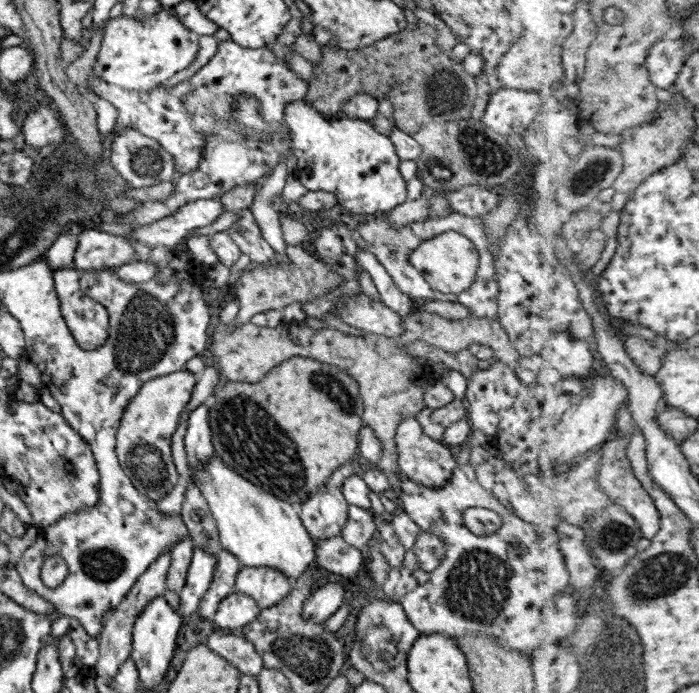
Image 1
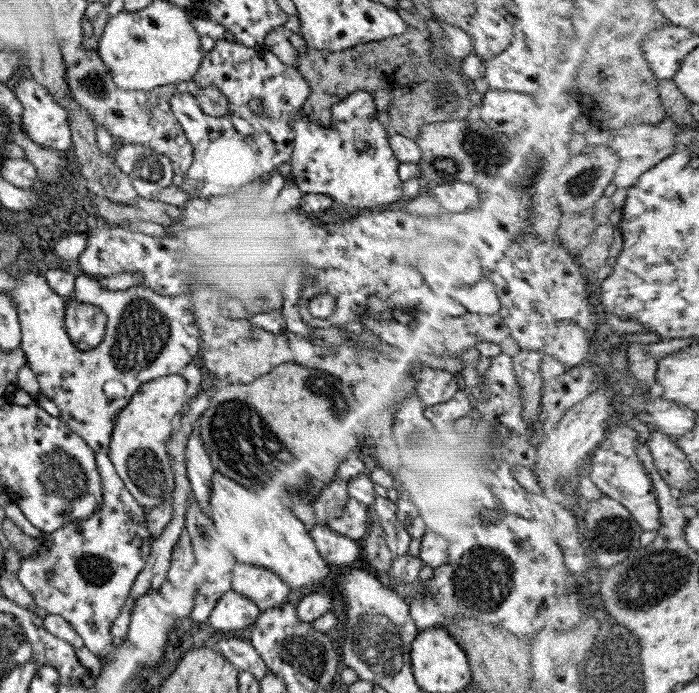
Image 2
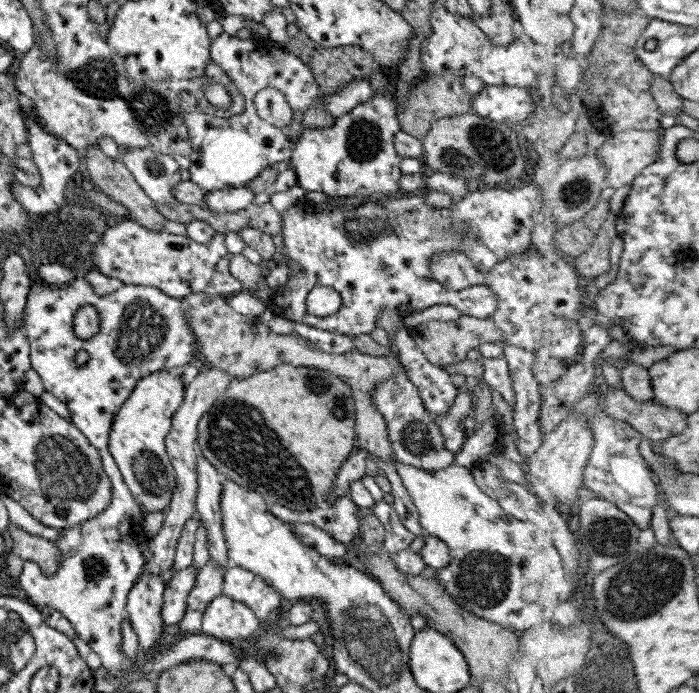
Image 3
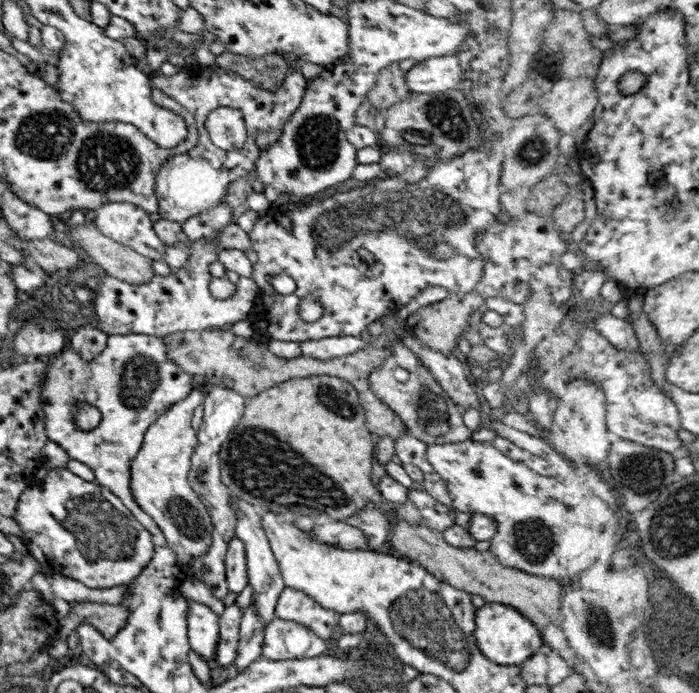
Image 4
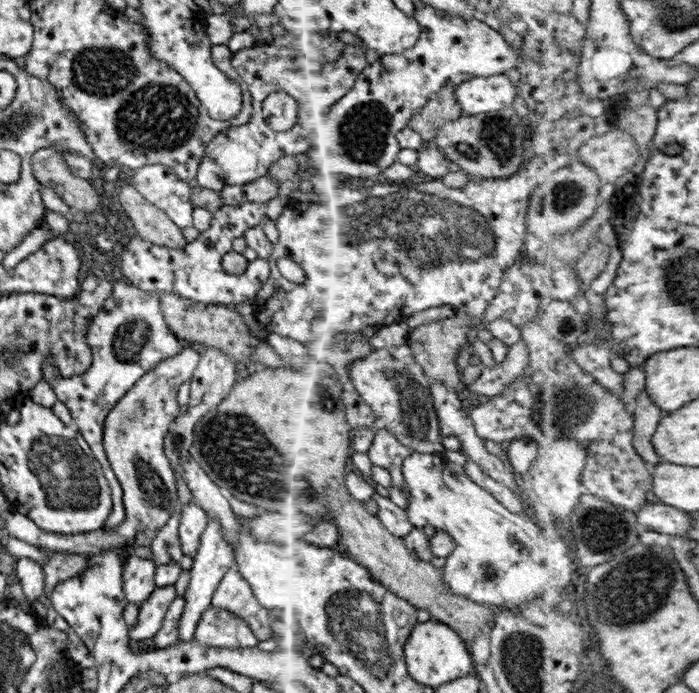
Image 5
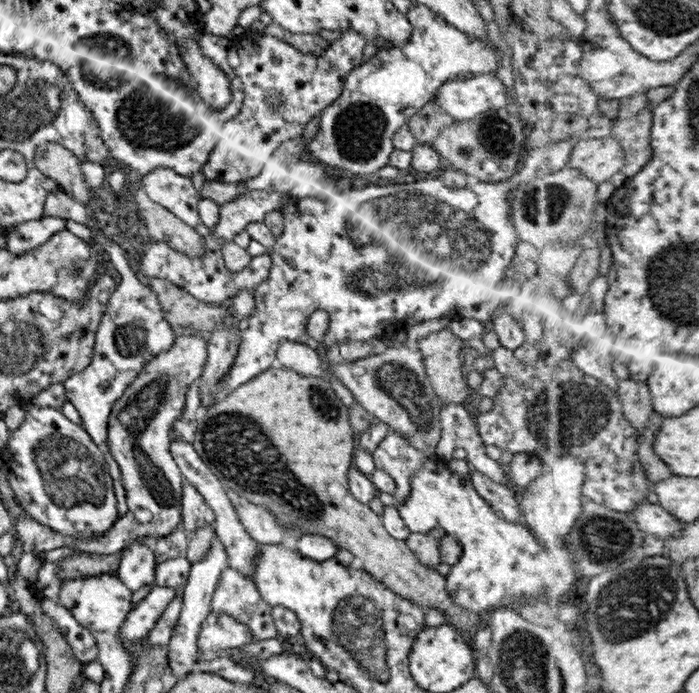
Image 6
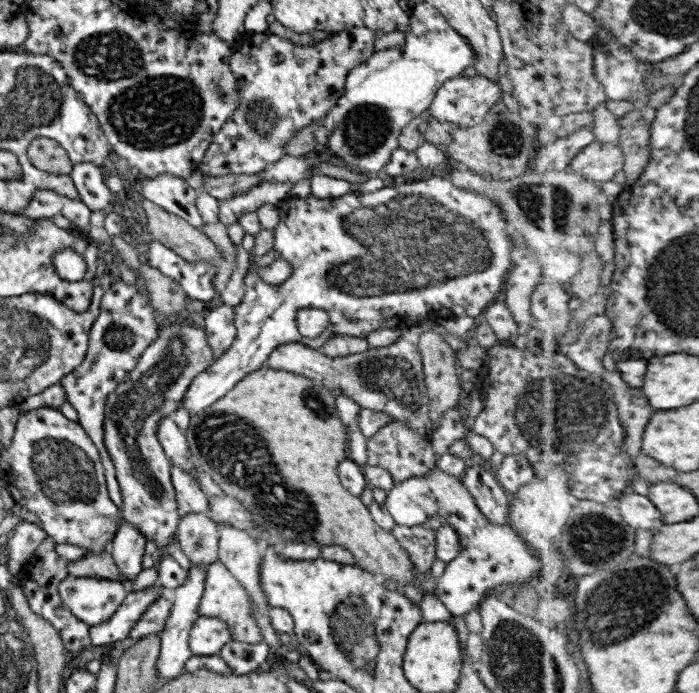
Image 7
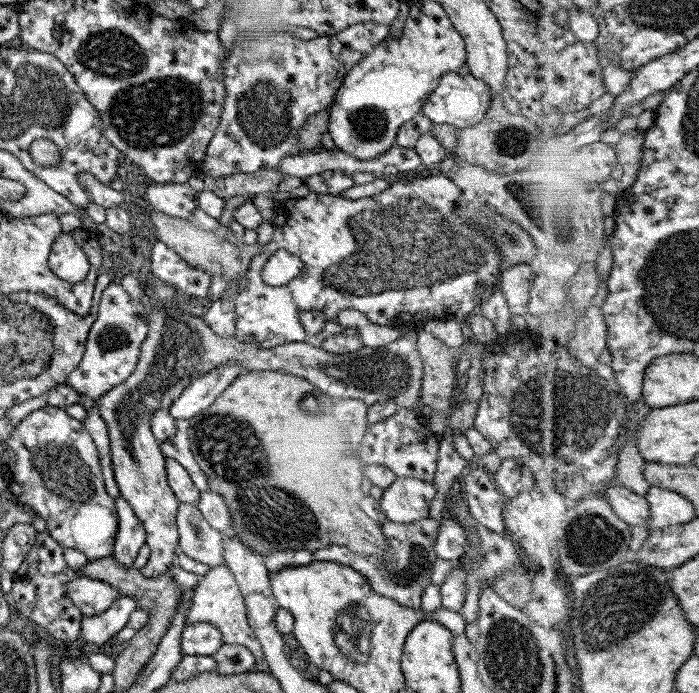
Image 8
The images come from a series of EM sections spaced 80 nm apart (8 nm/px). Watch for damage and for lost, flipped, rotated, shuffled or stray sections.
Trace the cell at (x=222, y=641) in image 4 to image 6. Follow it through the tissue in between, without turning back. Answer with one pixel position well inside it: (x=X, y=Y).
(x=142, y=617)

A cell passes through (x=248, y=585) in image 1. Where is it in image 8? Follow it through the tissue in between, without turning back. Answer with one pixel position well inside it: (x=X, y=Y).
(x=216, y=599)

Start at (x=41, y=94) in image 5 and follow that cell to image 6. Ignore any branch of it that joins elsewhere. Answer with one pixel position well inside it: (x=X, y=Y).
(x=42, y=107)

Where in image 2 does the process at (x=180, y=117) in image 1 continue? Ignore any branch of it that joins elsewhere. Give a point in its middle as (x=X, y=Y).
(x=144, y=117)

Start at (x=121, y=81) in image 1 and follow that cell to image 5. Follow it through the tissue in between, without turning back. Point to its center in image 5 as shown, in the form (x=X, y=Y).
(x=176, y=28)

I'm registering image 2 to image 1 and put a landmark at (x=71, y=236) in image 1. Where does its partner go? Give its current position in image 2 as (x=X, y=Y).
(x=69, y=239)

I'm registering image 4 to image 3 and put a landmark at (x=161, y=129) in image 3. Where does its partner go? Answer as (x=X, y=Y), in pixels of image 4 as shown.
(x=117, y=177)

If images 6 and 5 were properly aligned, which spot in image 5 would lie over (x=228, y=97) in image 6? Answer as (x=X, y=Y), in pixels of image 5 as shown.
(x=233, y=104)

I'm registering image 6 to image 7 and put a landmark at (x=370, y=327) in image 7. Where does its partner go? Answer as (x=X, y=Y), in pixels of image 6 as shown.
(x=375, y=329)

